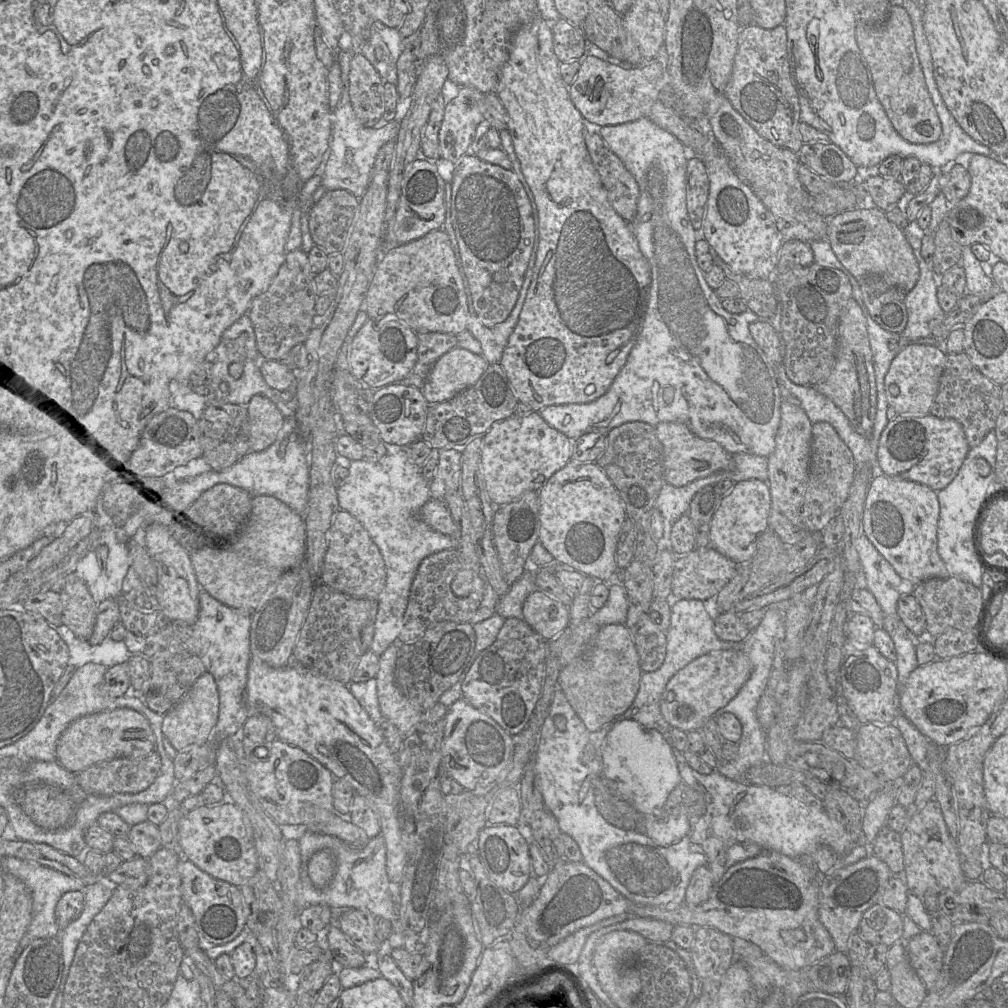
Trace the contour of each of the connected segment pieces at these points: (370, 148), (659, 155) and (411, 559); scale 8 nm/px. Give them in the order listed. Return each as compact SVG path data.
M343 85L337 106L331 111L330 146L321 176L322 184L327 190L345 189L357 198L361 198L372 178L379 150L390 140L397 138L400 127L401 123L398 120L390 121L380 128L363 125L353 110L348 87Z
M648 117L603 126L600 134L639 187L637 211L630 225L640 251L651 267L647 310L638 339L608 391L589 403L547 406L539 411L541 417L572 441L590 432L608 435L613 428L627 422L641 421L654 427L661 422L680 422L696 436L717 442L730 454L744 452L767 458L775 449L781 418L779 385L783 384L801 401L801 407L813 424L828 422L834 427L851 450L856 464L870 463L874 467L874 477L881 473L877 450L881 433L888 423L889 403L884 382L890 364L908 344L932 336L929 329L931 320L943 322L947 315L937 299L939 277L921 256L925 230L916 220L903 229L918 261L920 276L915 287L906 293L908 321L895 350L888 347L892 332L884 330L873 320L863 301L859 282L837 259L828 240L809 243L814 263L839 269L848 277L853 298L867 320L877 387L877 413L873 433L866 438L857 433L843 411L814 386L792 382L783 363L778 366L776 376L773 366L749 331L751 323L763 319L749 308L742 313L728 312L707 284L695 255L699 233L694 230L686 207L687 163L695 157L694 154Z
M391 448L378 462L353 460L348 470L348 477L337 489L339 507L361 523L377 545L386 567L386 585L376 600L378 610L369 649L380 656L390 645L398 644L411 585L420 563L432 554L456 548L456 540L418 519L419 509L431 499L430 484L424 480L421 468L409 460L406 448Z

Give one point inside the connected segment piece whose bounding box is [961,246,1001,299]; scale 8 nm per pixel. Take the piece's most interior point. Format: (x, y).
(979, 283)

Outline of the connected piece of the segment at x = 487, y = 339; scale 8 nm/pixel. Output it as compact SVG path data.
M535 236L532 254L528 263L525 274L524 283L520 290L517 302L507 319L492 327L485 326L479 319L473 304L472 293L470 286L464 288L467 305L468 305L468 319L467 330L480 342L483 353L482 355L490 363L500 363L503 351L507 345L508 339L512 334L522 311L526 295L531 284L533 271L536 263L538 238Z

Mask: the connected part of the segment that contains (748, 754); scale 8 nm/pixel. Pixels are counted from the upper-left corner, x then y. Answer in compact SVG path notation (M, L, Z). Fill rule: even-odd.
M681 599L677 600L671 607L671 622L670 627L666 633L667 639L667 650L666 656L662 665L653 672L643 672L640 679L640 687L637 695L631 704L631 706L621 715L616 717L612 722L607 723L601 729L596 732L590 732L585 727L584 723L578 717L574 709L569 704L566 696L560 688L557 688L553 695L553 700L549 710L549 714L545 719L540 733L538 743L534 752L535 757L535 768L534 773L536 776L537 786L542 794L545 808L548 809L557 819L561 832L571 836L580 848L583 862L606 880L615 890L621 895L630 900L631 902L639 905L653 905L665 909L673 909L684 903L685 892L693 872L700 866L707 867L712 876L712 883L718 882L724 873L734 864L743 862L747 859L753 858L764 851L776 851L791 858L797 859L802 856L814 855L817 847L824 845L829 847L839 857L847 854L851 849L858 845L859 841L853 841L850 833L837 821L831 819L825 810L821 807L814 807L807 805L800 800L796 799L792 795L783 793L775 788L769 786L753 785L747 782L743 782L744 774L753 766L756 766L767 759L767 732L761 727L757 714L756 708L758 702L764 693L767 684L770 679L770 674L773 668L774 655L777 645L784 640L785 637L785 614L782 609L777 606L768 606L765 609L765 615L760 625L751 632L751 634L742 642L727 642L721 640L714 631L714 621L717 610L711 610L707 602L695 599ZM732 648L741 649L744 651L751 663L752 672L749 679L740 689L738 694L723 708L716 712L716 716L720 716L724 712L734 713L741 721L743 732L740 742L738 742L738 754L735 759L727 761L725 765L720 765L717 770L714 770L710 774L701 774L690 767L687 763L682 751L679 751L672 740L671 725L664 719L660 710L660 701L665 691L666 685L669 680L682 668L688 665L696 658L719 650L728 650ZM557 715L563 715L567 719L567 728L565 731L560 732L556 729L554 724L554 718ZM587 743L592 744L595 748L594 758L589 764L585 765L582 763L581 758L584 752L584 748Z

